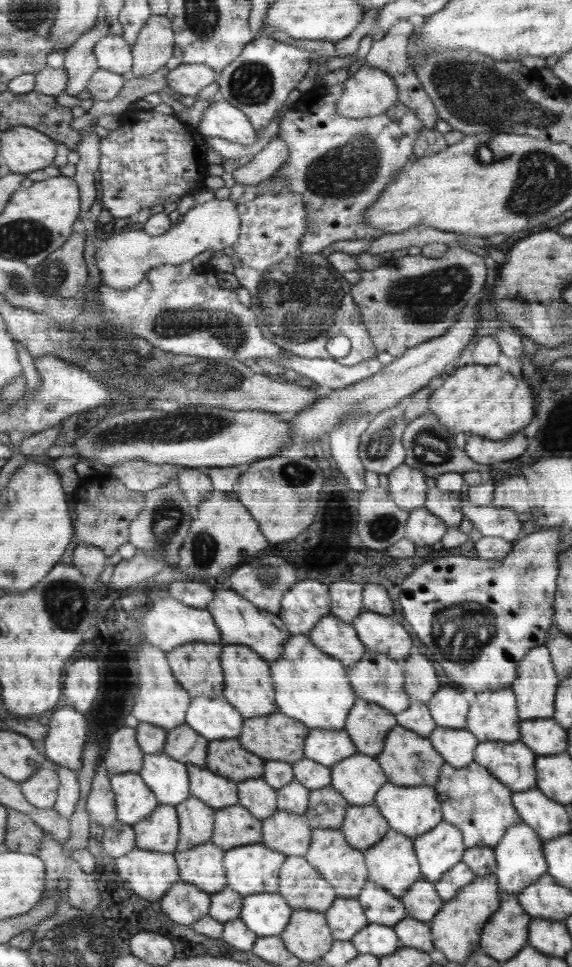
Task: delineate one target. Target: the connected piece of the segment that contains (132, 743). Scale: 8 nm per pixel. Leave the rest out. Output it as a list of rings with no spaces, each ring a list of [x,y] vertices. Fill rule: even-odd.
[[[122,727],[114,732],[108,742],[109,752],[103,762],[104,770],[110,775],[138,773],[145,766],[145,752],[137,744],[137,729]]]

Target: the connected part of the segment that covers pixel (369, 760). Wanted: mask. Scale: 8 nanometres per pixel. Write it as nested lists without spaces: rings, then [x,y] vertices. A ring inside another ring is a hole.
[[[358,752],[332,767],[332,787],[350,805],[367,805],[373,802],[376,792],[389,782],[380,762],[372,756]]]

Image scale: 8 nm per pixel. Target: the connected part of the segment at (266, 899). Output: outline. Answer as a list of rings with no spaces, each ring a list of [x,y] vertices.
[[[258,893],[244,897],[240,918],[259,937],[280,936],[292,911],[292,906],[280,893]]]

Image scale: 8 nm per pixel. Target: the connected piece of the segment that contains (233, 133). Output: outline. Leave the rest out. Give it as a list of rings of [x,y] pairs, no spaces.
[[[220,97],[210,101],[198,127],[208,138],[218,137],[244,146],[254,144],[258,136],[249,117],[237,106]]]

